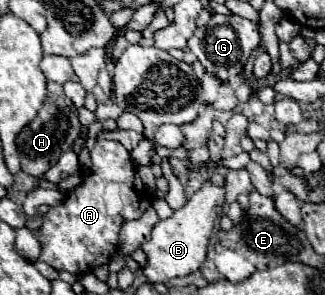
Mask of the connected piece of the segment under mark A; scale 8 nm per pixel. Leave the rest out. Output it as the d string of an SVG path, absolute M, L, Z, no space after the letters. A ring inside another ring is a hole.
M97 140L95 148L91 150L91 162L93 162L93 166L91 166L91 170L87 170L87 182L77 186L75 190L67 192L67 198L59 206L49 208L47 214L43 216L41 230L35 234L43 246L41 260L47 262L49 266L53 266L55 270L67 270L67 272L77 274L77 276L93 272L101 264L107 264L109 258L119 248L117 238L119 238L121 224L127 220L141 218L143 212L149 208L149 200L143 198L145 188L143 188L143 182L137 174L133 160L131 160L131 154L119 142Z

